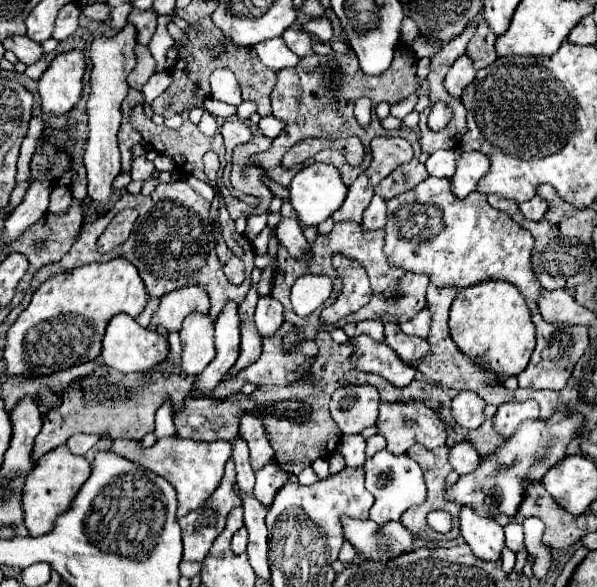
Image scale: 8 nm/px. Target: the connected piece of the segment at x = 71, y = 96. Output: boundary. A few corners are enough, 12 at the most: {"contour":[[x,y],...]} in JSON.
{"contour":[[81,51],[61,53],[37,81],[43,113],[65,115],[83,91]]}

